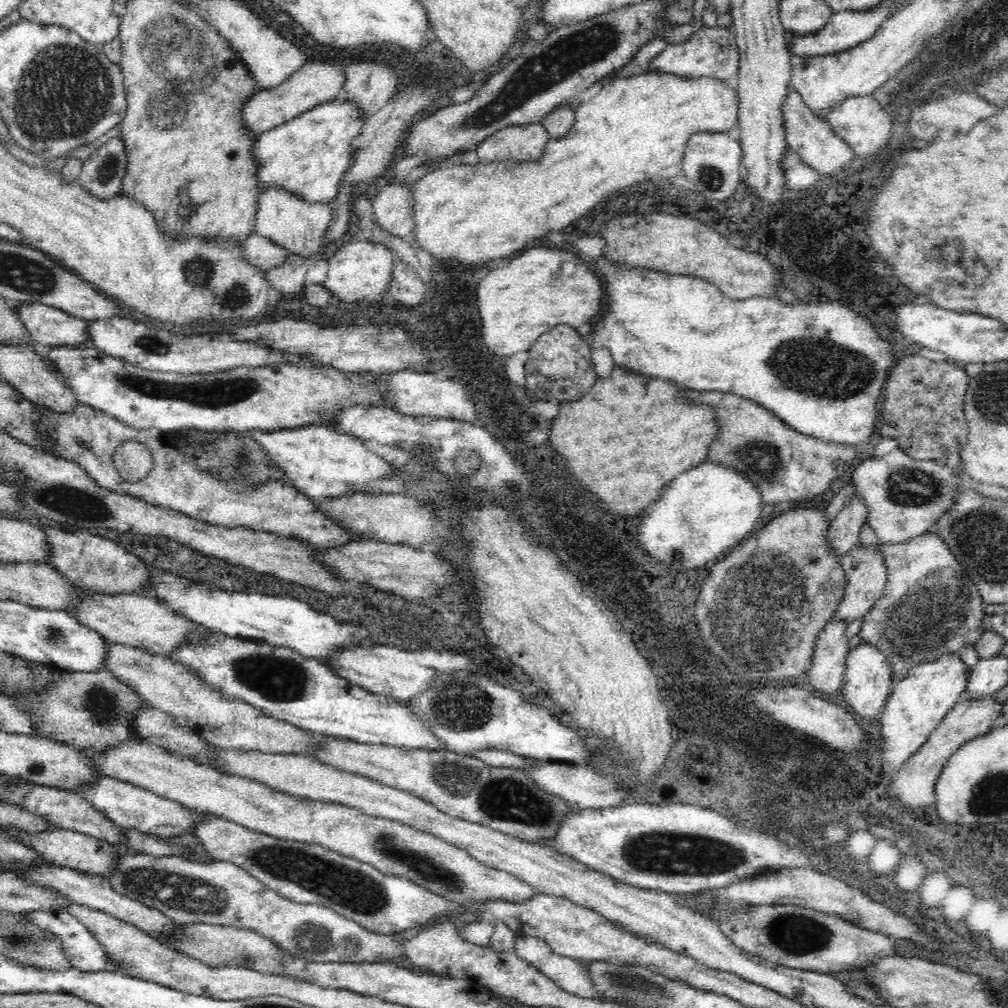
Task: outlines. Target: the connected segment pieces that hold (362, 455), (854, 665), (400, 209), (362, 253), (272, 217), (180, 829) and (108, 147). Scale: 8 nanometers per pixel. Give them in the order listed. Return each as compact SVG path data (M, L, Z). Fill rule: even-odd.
M326 424L304 425L296 429L280 429L275 430L274 433L252 429L244 430L244 432L234 435L246 435L251 439L255 439L262 449L266 451L270 462L274 463L274 466L278 467L286 475L284 482L292 485L300 494L307 495L308 498L313 500L324 497L350 496L350 492L354 492L354 490L350 490L346 484L356 484L356 488L358 488L356 492L368 492L368 490L364 490L364 486L368 482L392 476L392 466L384 458L380 458L378 454L368 452L364 448L362 439L330 429Z
M864 643L848 652L840 693L848 710L852 710L851 712L856 714L856 717L870 720L876 714L882 713L883 706L891 696L888 686L892 686L892 682L894 682L894 674L891 671L891 664L887 663L887 656L879 651L879 648Z
M408 185L387 186L372 200L374 223L392 236L405 237L414 228L414 197Z
M354 238L354 241L341 245L328 255L328 272L323 287L344 302L378 301L387 293L395 259L386 245Z
M269 187L259 194L253 232L286 249L290 255L311 259L324 249L330 214L332 214L332 207L328 203L311 203L294 192L280 187Z
M106 775L100 776L94 784L79 785L71 789L72 793L79 794L86 799L95 810L102 811L112 822L120 828L137 829L142 833L157 834L162 838L178 836L190 830L190 826L198 820L198 815L192 809L183 808L180 804L159 798L152 791L132 783L122 782Z
M118 134L110 139L110 142L92 151L83 161L78 183L97 199L111 199L123 188L125 177L127 177L127 151L122 136Z

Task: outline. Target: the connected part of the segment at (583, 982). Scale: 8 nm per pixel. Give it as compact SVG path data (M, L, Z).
M516 935L512 949L521 959L552 979L561 990L581 998L598 996L590 983L584 961L560 956L552 952L546 942L526 935Z

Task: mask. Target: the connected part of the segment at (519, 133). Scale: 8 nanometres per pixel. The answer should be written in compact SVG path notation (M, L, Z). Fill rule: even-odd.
M542 122L517 124L504 127L484 139L477 147L477 155L480 163L504 160L530 162L538 160L544 154L550 139Z

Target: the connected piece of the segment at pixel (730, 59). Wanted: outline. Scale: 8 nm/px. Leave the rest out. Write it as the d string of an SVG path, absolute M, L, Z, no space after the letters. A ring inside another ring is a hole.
M704 27L680 44L668 44L652 61L650 71L660 71L686 78L714 77L720 80L735 80L739 72L740 52L737 35L726 27Z

